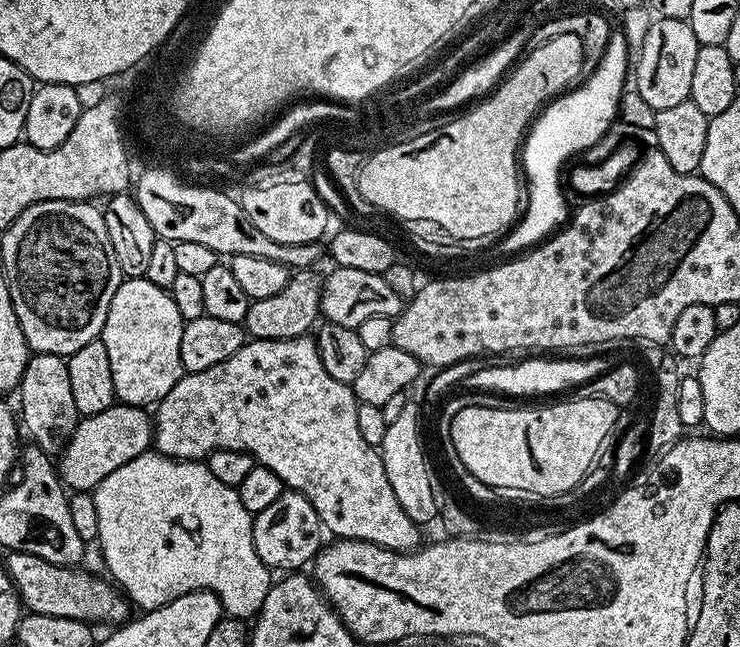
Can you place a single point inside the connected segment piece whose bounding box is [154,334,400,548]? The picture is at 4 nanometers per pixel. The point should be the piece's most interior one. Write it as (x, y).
(273, 400)

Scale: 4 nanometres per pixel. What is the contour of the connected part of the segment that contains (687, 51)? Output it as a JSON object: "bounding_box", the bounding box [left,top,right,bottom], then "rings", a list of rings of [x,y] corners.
{"bounding_box":[634,16,700,112],"rings":[[[665,16],[653,19],[646,38],[643,39],[642,52],[634,64],[634,87],[656,112],[678,106],[678,102],[689,99],[690,82],[694,78],[694,61],[698,59],[700,46],[687,20]]]}

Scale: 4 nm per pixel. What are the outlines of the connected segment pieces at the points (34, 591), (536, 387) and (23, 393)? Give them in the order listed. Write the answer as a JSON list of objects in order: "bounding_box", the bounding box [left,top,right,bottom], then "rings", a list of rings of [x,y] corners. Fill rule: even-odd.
[{"bounding_box":[6,552,130,626],"rings":[[[8,552],[6,558],[6,567],[8,577],[14,582],[16,593],[20,595],[20,603],[29,613],[37,612],[38,614],[50,614],[58,618],[74,618],[83,620],[93,626],[99,624],[112,624],[108,626],[119,626],[129,619],[130,601],[123,591],[111,579],[103,575],[91,576],[88,572],[83,572],[83,567],[73,566],[63,568],[54,562],[46,562],[46,558],[38,558],[34,554],[25,552]]]},{"bounding_box":[464,356,616,398],"rings":[[[602,356],[578,360],[576,358],[530,358],[512,366],[490,366],[472,373],[464,382],[465,389],[473,391],[491,391],[504,396],[527,398],[532,394],[552,394],[560,390],[567,391],[576,384],[584,384],[596,376],[610,371],[616,365],[615,358]]]},{"bounding_box":[18,352,82,458],"rings":[[[41,352],[29,355],[20,379],[18,395],[20,395],[18,416],[22,421],[23,431],[27,435],[28,432],[32,435],[29,436],[31,443],[37,444],[49,458],[59,457],[60,453],[64,451],[65,445],[68,444],[69,436],[76,429],[76,423],[82,419],[78,406],[74,406],[74,393],[70,391],[70,370],[67,359],[58,354],[42,354]]]}]

